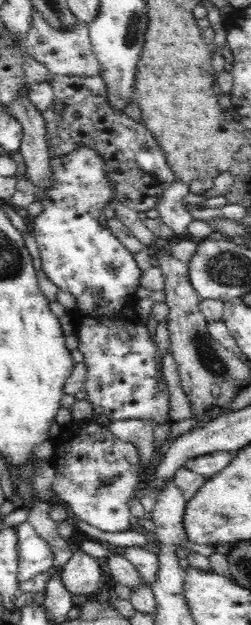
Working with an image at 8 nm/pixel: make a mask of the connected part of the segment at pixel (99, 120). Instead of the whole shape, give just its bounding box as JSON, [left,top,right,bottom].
[42,75,177,212]

